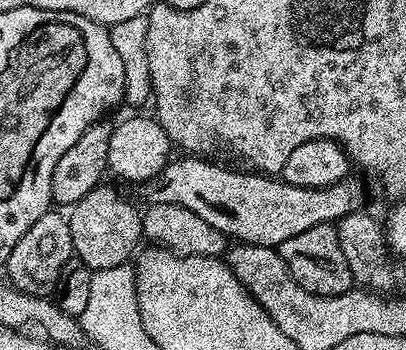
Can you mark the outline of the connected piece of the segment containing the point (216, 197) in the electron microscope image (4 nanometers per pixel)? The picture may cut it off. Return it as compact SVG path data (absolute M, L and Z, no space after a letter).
M183 155L168 161L153 180L142 186L150 204L177 203L193 211L205 223L217 227L228 239L245 245L260 245L274 249L285 239L309 231L309 227L338 223L345 215L358 213L364 208L363 185L344 179L328 189L305 189L288 181L264 175L258 171L234 173L223 165L202 161L199 155Z

